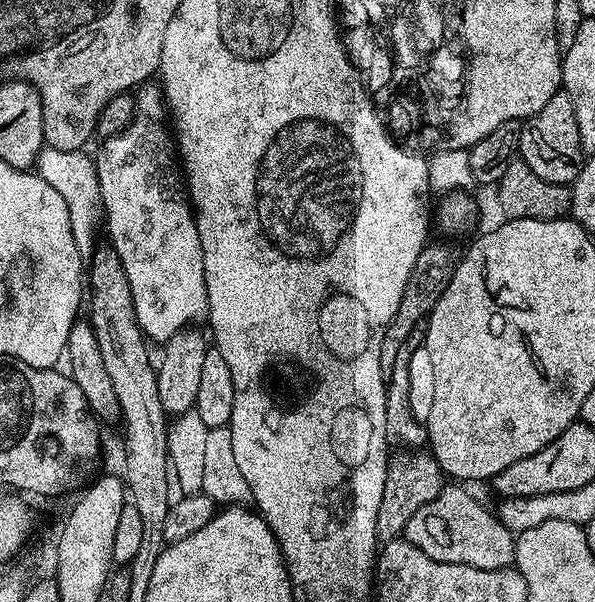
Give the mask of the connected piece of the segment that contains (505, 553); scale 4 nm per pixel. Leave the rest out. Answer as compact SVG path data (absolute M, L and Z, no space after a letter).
M462 484L443 485L436 500L428 500L408 520L406 541L411 542L424 556L448 564L464 564L468 568L504 570L514 566L515 531L508 529L493 509L485 510Z

